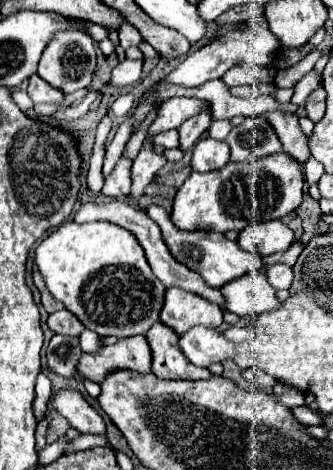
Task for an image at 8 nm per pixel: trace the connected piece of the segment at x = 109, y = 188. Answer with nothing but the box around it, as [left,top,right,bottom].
[102,156,132,198]

